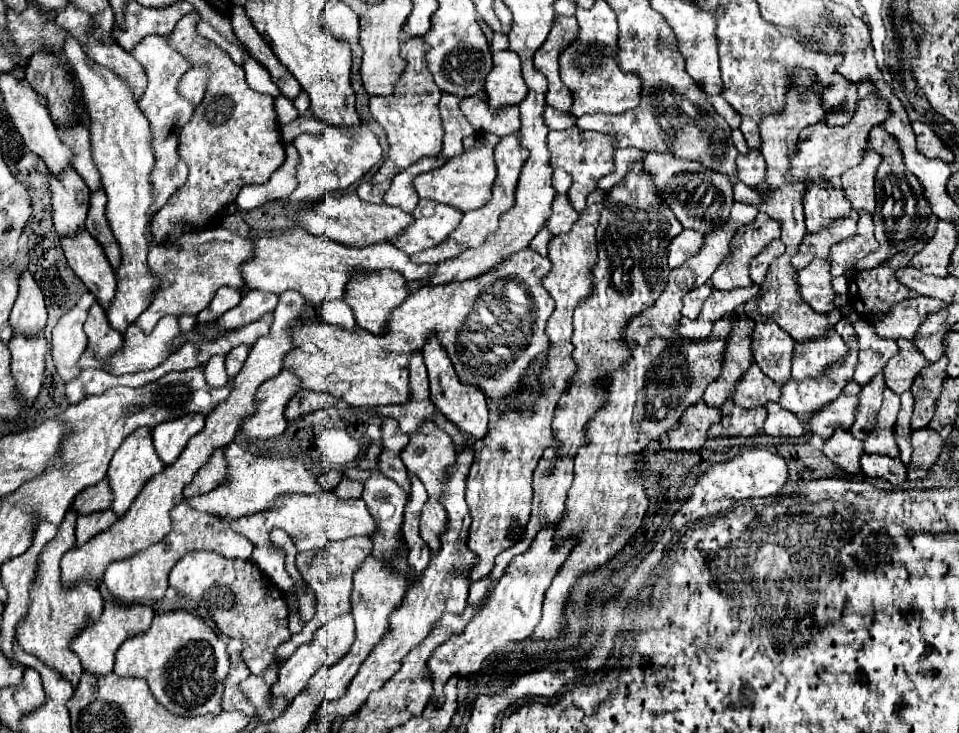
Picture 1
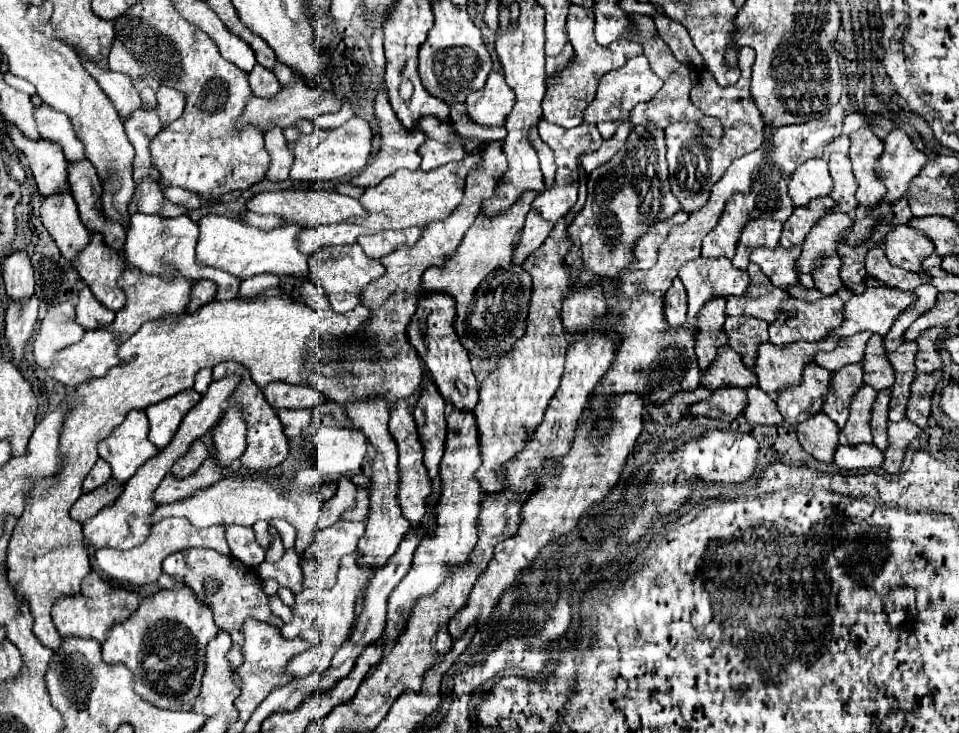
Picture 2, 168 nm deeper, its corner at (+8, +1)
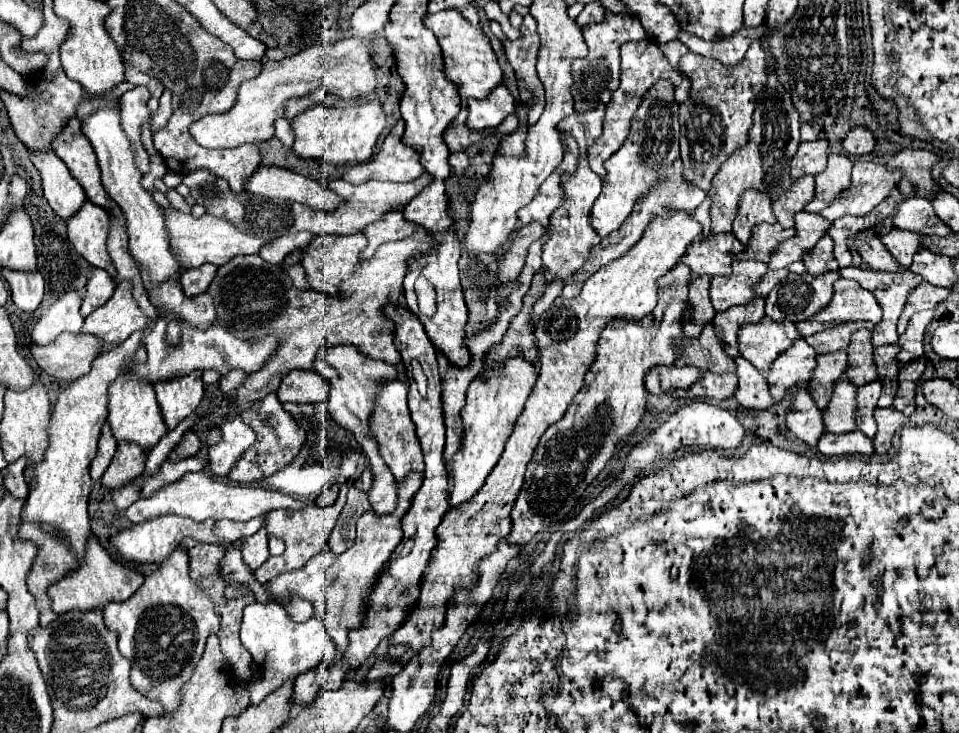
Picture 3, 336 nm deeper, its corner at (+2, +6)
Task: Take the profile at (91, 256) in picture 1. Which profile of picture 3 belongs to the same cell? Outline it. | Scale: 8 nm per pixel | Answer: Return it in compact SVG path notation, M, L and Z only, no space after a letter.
M55 152L31 154L31 162L41 174L43 192L51 210L67 222L81 210L83 202L87 200L81 184L71 176L67 166L55 156Z

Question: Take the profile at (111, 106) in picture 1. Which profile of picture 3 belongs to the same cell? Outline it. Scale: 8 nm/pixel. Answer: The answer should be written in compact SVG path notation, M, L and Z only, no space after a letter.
M89 200L67 224L69 242L73 248L95 268L105 270L115 278L115 268L107 254L107 236L109 236L109 216L99 206L93 206Z

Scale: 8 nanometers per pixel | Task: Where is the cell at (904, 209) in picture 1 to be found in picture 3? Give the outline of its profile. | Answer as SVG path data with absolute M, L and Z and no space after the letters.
M853 126L849 130L849 136L845 136L845 140L843 140L843 148L851 156L869 156L869 154L873 154L875 144L877 144L877 138L865 126Z

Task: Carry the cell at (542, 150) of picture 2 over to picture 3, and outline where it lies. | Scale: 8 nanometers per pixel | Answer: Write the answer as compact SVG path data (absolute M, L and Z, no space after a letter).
M531 14L523 16L521 40L501 42L507 54L507 60L515 70L521 101L534 101L529 107L528 124L534 124L544 110L545 91L536 71L540 38L537 36L537 24Z

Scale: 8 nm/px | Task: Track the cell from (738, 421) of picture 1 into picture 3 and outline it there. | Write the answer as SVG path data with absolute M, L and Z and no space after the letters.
M703 372L697 386L699 386L699 392L703 394L703 398L727 400L727 398L735 396L735 392L737 392L737 376L735 374Z

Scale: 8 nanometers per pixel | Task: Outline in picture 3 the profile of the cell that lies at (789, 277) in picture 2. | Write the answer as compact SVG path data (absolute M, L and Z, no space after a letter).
M759 224L757 228L753 228L751 240L745 246L745 252L737 256L737 260L761 260L769 264L771 252L777 250L777 244L783 244L793 236L795 236L793 228L787 230L781 224Z

